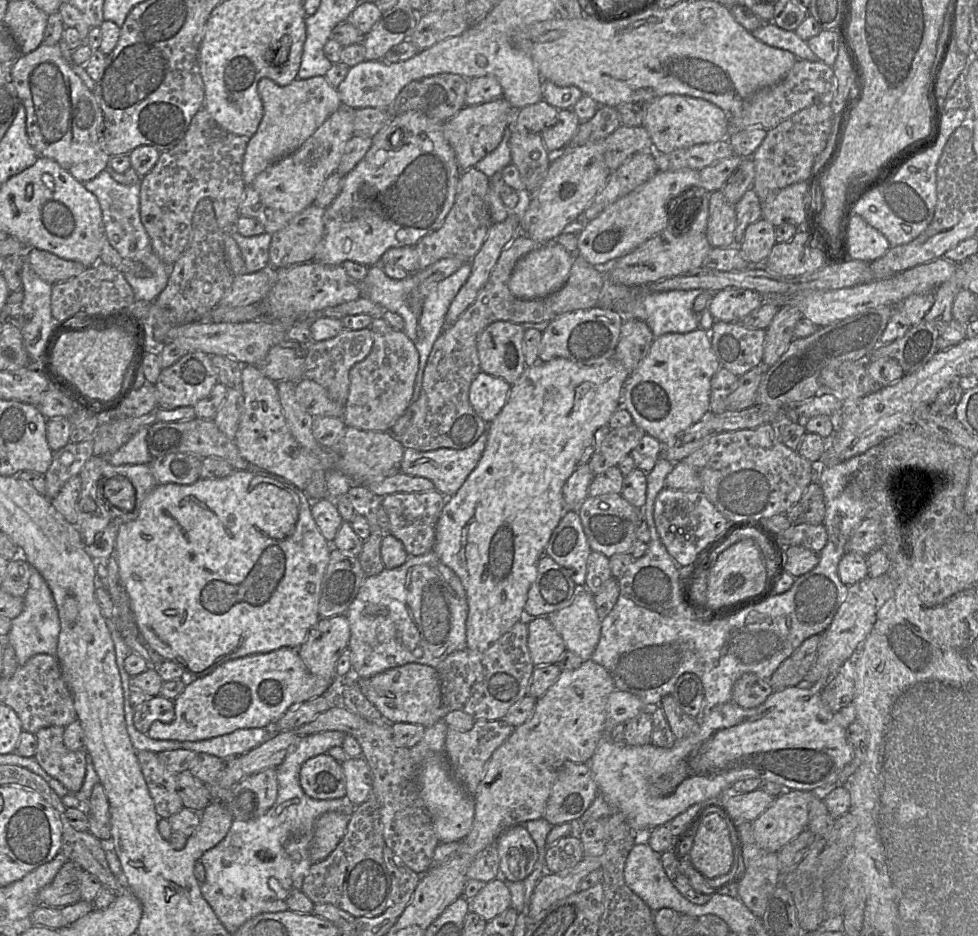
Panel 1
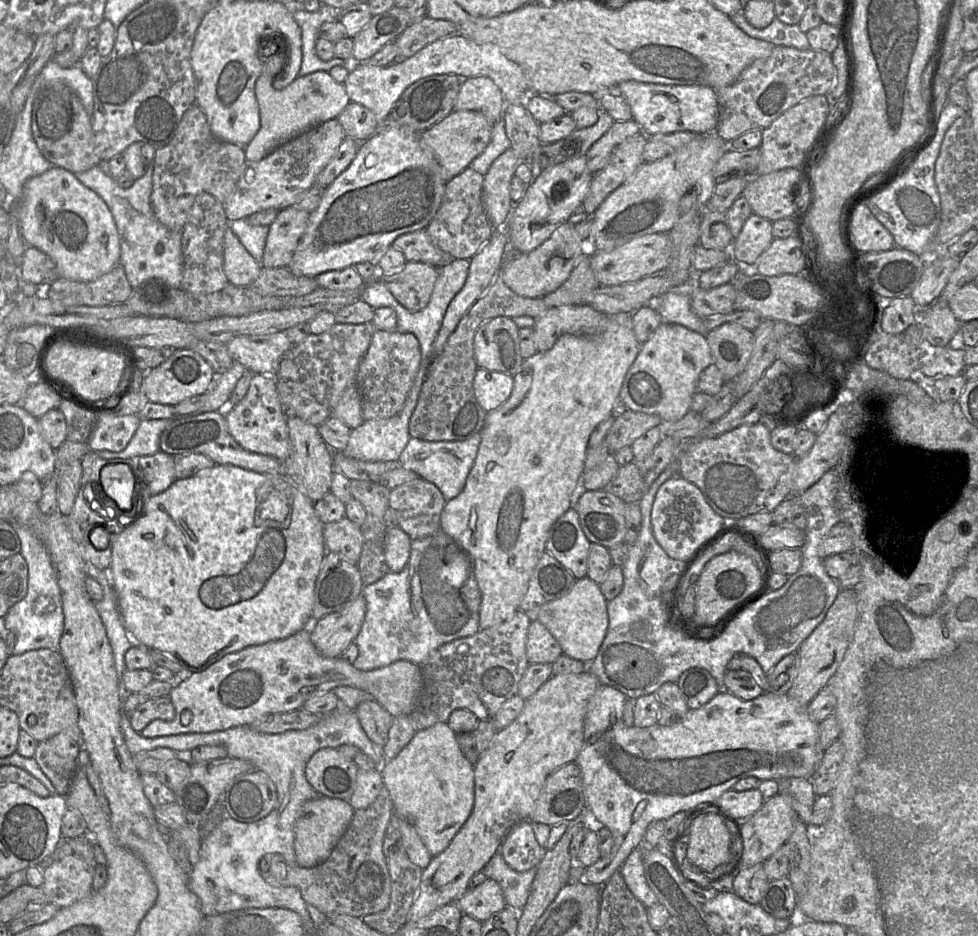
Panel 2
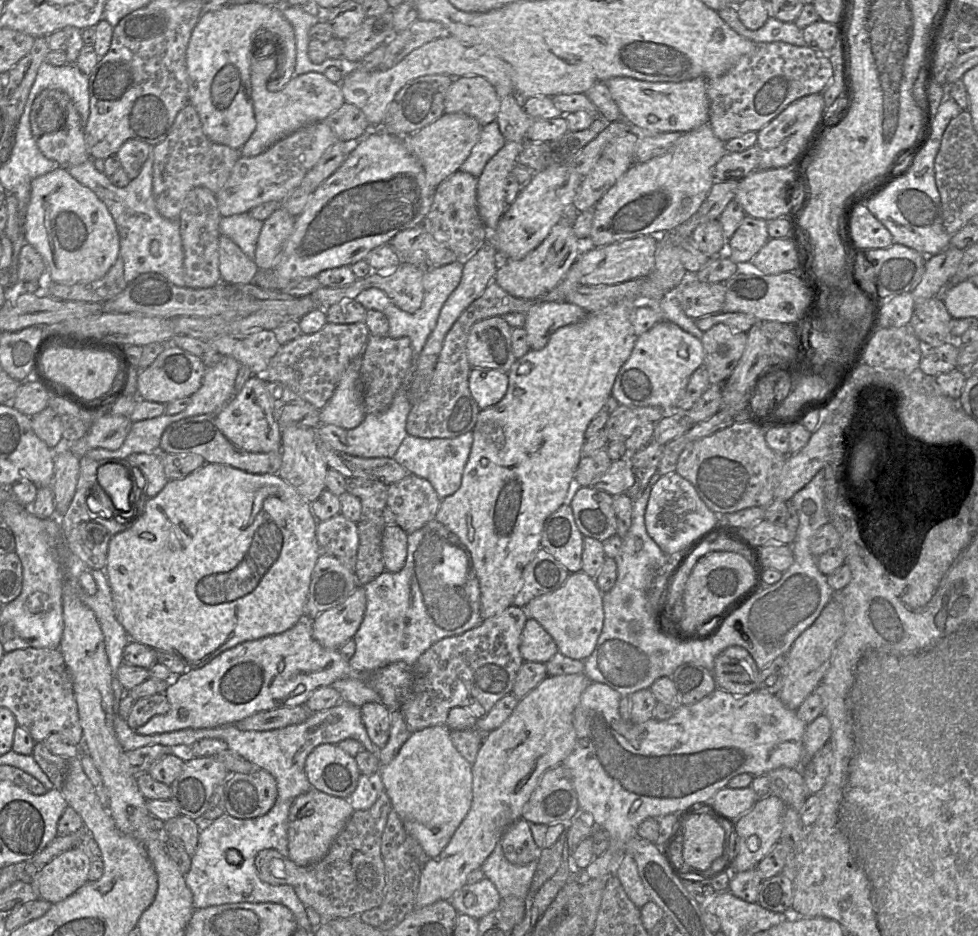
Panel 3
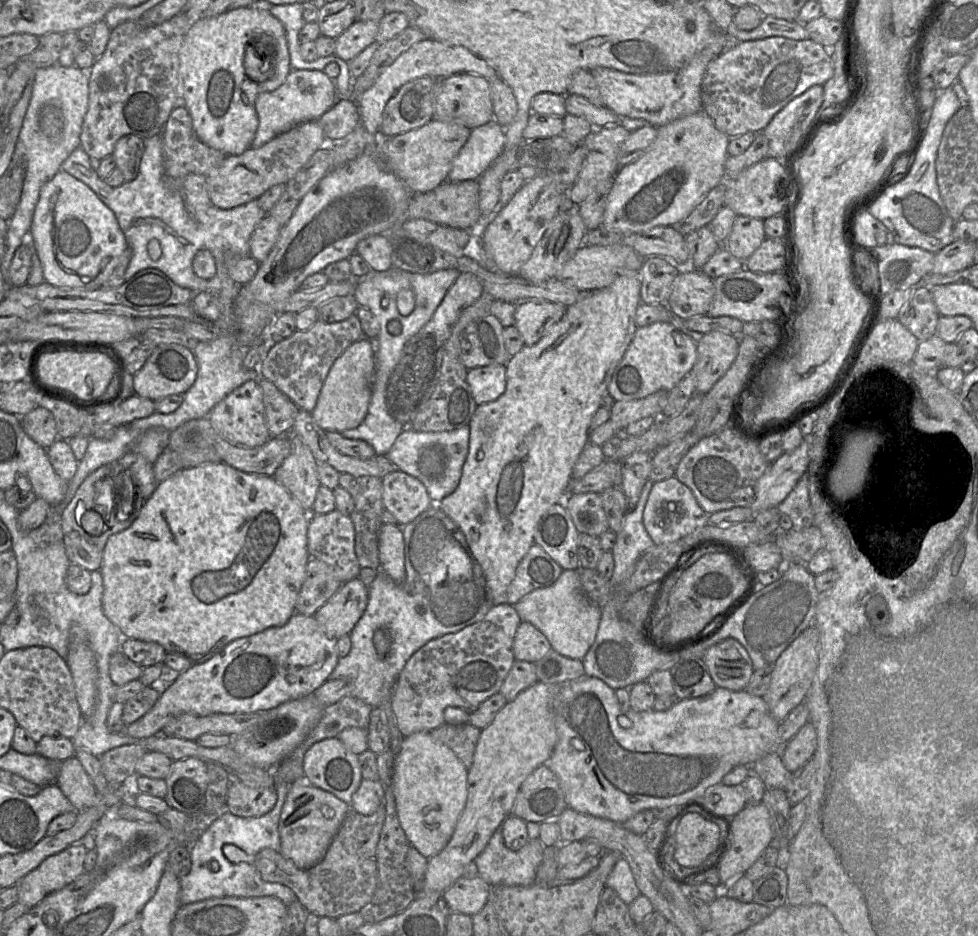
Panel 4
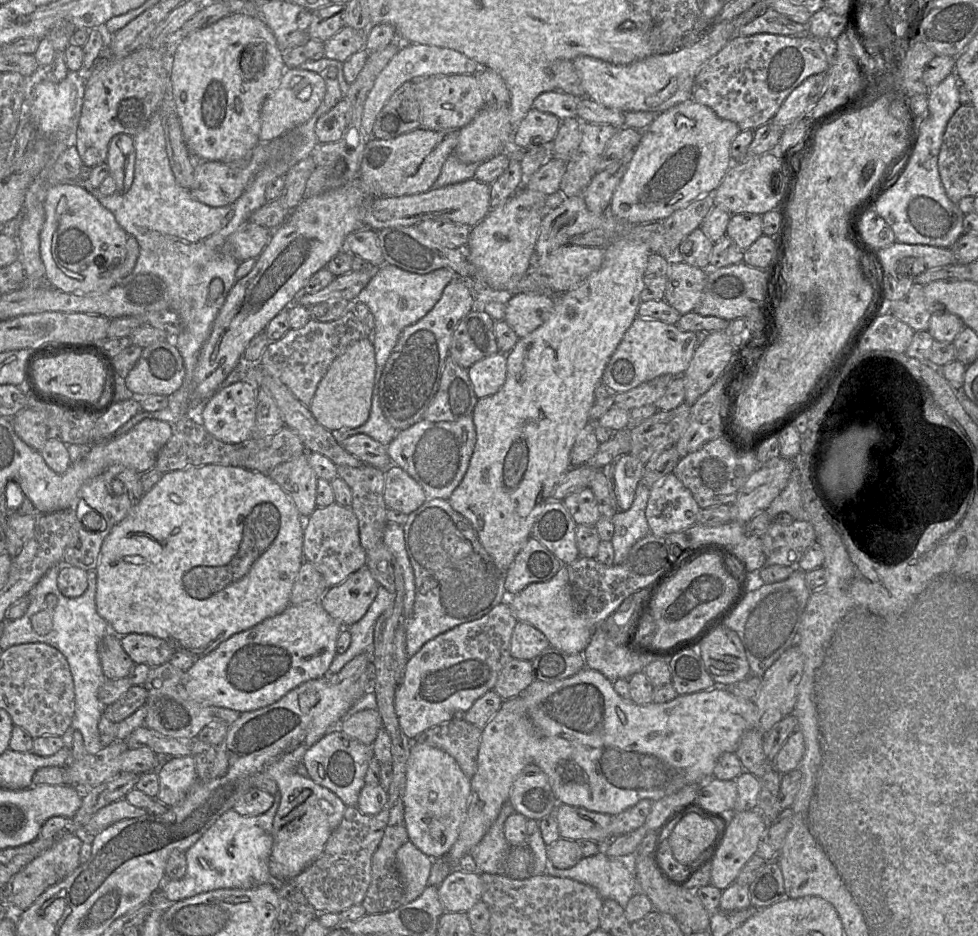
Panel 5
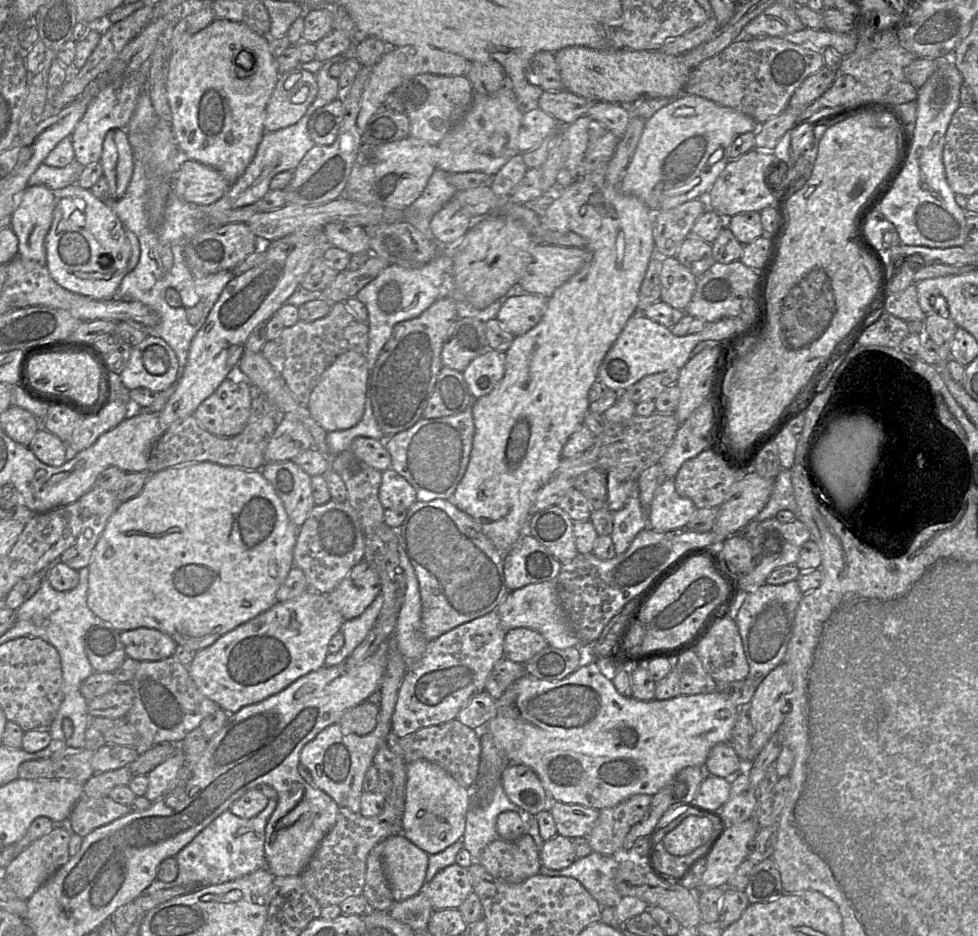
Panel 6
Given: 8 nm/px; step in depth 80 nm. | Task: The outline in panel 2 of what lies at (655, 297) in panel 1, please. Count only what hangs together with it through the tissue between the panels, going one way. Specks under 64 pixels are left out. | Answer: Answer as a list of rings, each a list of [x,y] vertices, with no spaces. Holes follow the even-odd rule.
[[[666,292],[653,297],[647,305],[658,313],[661,322],[680,324],[704,335],[708,332],[702,318],[692,310],[688,294]]]

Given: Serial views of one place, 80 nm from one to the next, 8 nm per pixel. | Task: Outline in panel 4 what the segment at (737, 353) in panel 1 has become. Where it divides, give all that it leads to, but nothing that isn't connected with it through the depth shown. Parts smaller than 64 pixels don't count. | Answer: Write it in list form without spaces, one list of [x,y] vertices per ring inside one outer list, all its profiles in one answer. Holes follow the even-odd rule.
[[[713,330],[697,342],[697,358],[691,370],[696,379],[697,393],[706,394],[728,371],[736,359],[738,338]]]

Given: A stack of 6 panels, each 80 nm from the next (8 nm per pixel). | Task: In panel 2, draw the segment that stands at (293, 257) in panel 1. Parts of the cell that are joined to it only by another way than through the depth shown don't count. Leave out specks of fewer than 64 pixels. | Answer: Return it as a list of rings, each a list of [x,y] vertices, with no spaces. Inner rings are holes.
[[[296,207],[277,212],[276,218],[269,225],[261,264],[263,267],[286,268],[290,265],[307,227],[309,215],[307,211]]]

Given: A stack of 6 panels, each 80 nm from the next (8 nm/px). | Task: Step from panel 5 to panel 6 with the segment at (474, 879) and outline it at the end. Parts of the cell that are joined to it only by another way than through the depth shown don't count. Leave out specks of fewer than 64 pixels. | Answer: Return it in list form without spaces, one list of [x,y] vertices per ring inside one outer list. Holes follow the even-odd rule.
[[[450,865],[425,884],[422,891],[429,897],[435,911],[458,909],[473,893],[471,876],[467,868]]]

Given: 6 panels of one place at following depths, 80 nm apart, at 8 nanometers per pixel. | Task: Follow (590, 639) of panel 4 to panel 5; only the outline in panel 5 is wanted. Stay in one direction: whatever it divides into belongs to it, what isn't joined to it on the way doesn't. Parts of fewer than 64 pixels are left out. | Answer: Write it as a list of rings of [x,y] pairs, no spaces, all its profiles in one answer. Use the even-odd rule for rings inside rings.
[[[567,566],[561,569],[547,582],[533,583],[514,596],[509,596],[505,604],[509,605],[518,622],[525,622],[541,631],[550,646],[568,654],[583,653],[593,635],[593,627],[576,602]]]

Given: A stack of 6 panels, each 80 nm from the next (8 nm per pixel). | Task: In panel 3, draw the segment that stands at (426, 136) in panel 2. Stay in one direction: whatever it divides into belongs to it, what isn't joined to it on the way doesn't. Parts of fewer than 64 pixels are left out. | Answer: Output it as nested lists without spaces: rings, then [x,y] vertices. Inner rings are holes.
[[[444,113],[439,119],[422,129],[404,136],[410,152],[422,165],[426,180],[430,186],[437,188],[446,178],[460,169],[468,158],[472,148],[479,141],[482,126],[473,117],[463,113]]]

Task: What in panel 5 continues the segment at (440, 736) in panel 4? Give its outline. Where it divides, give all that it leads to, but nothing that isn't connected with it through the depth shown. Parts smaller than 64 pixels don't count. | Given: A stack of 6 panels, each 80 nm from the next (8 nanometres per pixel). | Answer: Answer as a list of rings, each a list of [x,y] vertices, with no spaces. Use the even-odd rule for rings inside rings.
[[[454,718],[427,729],[411,741],[425,743],[448,753],[462,772],[472,779],[477,770],[481,736],[482,729],[464,719]]]

